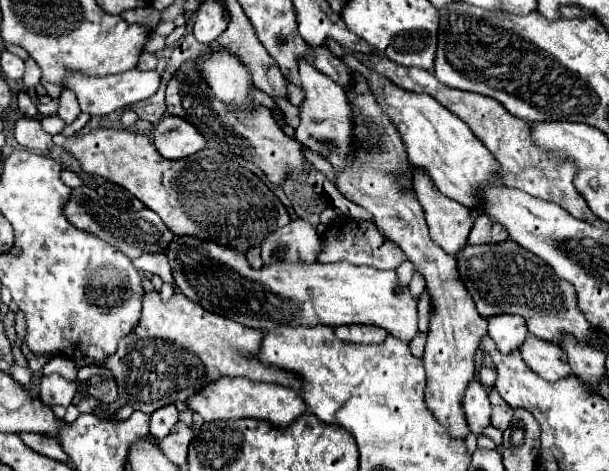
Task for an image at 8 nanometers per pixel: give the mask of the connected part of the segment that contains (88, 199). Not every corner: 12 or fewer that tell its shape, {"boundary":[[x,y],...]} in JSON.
{"boundary":[[91,186],[63,214],[129,258],[163,252],[173,232],[153,210],[121,211]]}

